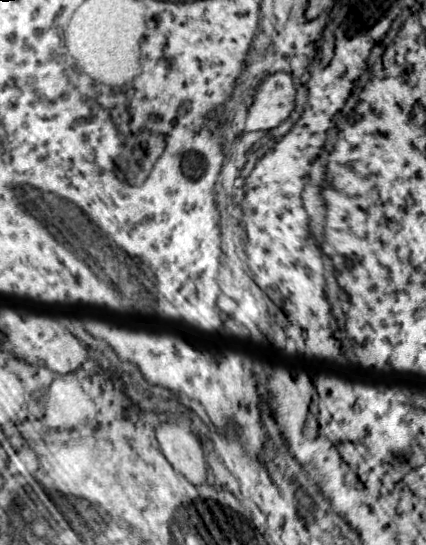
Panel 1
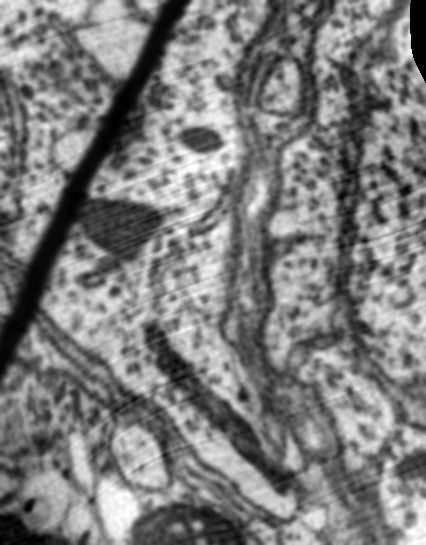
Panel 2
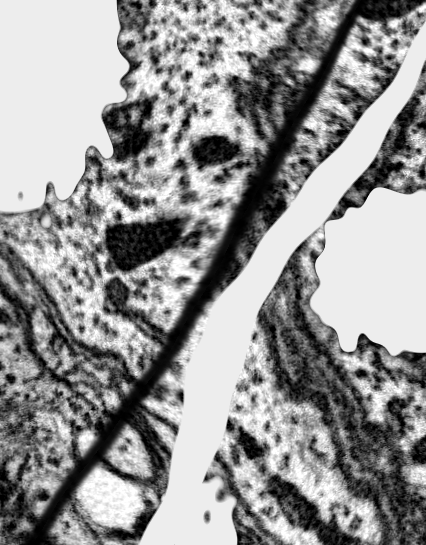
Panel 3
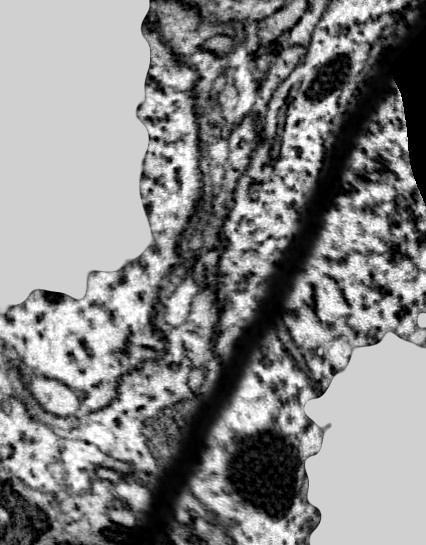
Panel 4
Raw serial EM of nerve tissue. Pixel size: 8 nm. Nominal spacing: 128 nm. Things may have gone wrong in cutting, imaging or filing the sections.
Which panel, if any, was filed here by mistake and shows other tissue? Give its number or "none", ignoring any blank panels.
none

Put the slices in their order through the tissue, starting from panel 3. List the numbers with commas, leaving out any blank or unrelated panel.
3, 2, 1, 4

